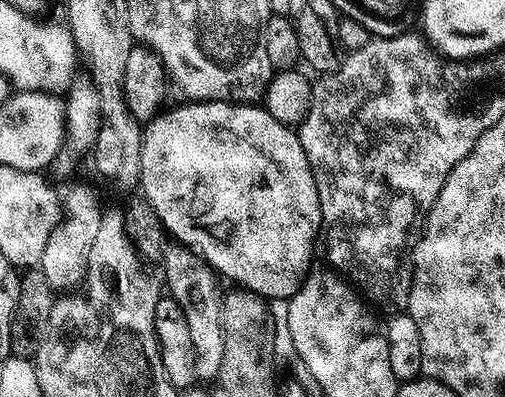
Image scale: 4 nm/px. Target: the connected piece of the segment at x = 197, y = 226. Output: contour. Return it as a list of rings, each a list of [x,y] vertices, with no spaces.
[[[183,101],[180,107],[172,111],[160,110],[154,119],[146,124],[143,131],[143,140],[139,143],[139,187],[143,190],[142,198],[152,207],[153,213],[159,219],[162,230],[176,239],[176,244],[186,250],[199,255],[211,266],[212,271],[232,279],[232,284],[242,290],[251,291],[255,295],[262,295],[268,301],[274,299],[290,300],[291,296],[303,284],[303,278],[312,270],[311,250],[315,247],[315,238],[321,235],[321,201],[317,197],[317,185],[311,172],[309,161],[305,157],[305,149],[301,149],[298,134],[292,128],[286,127],[277,121],[262,106],[248,105],[234,101]]]

